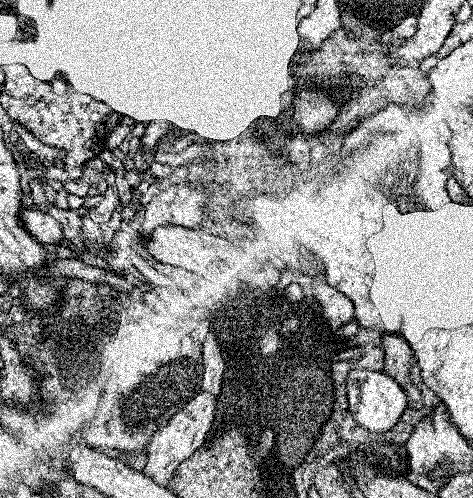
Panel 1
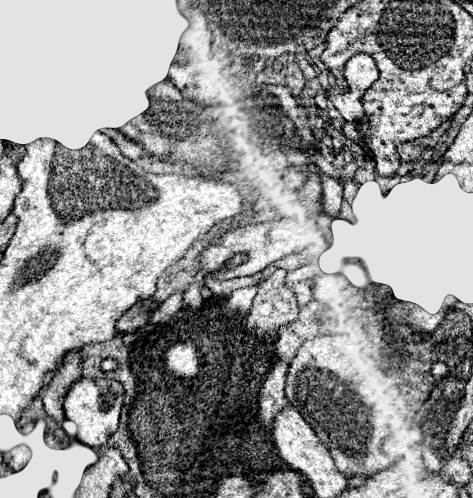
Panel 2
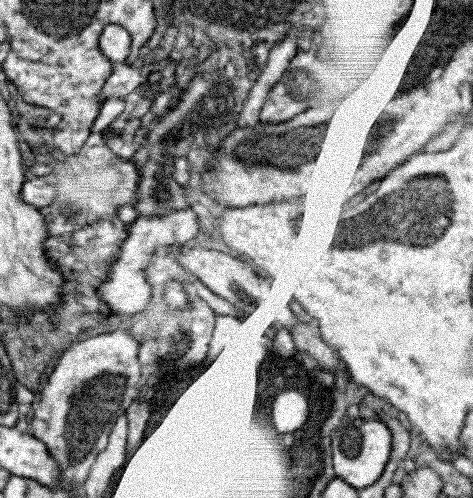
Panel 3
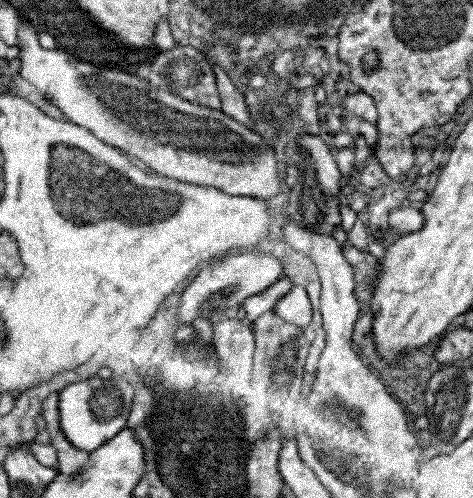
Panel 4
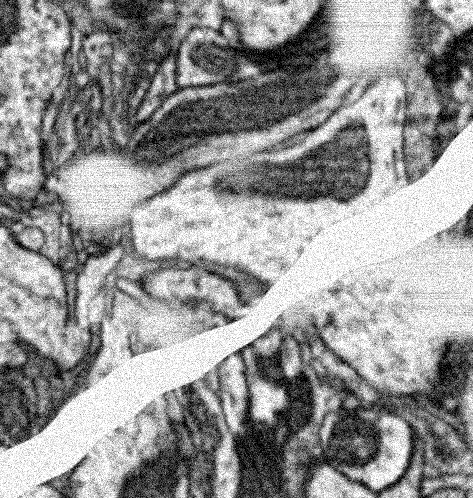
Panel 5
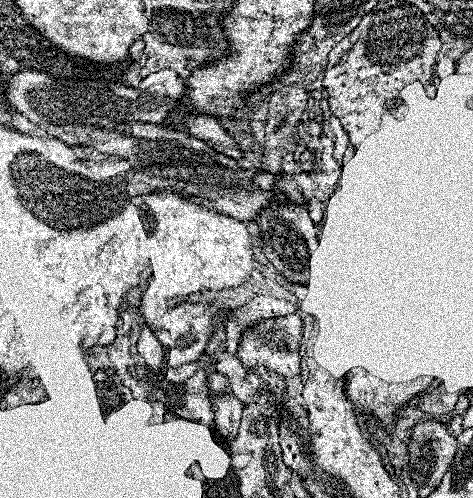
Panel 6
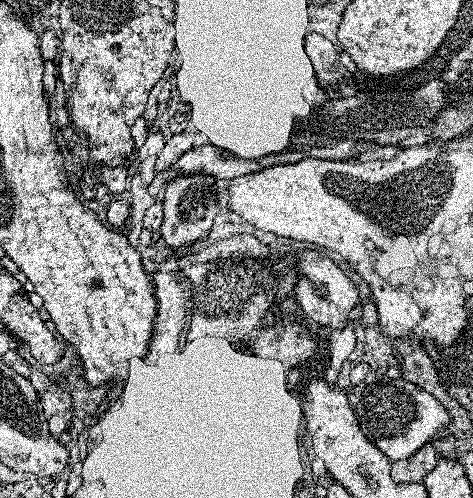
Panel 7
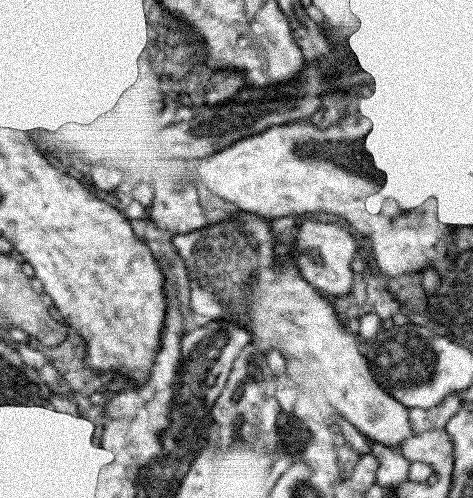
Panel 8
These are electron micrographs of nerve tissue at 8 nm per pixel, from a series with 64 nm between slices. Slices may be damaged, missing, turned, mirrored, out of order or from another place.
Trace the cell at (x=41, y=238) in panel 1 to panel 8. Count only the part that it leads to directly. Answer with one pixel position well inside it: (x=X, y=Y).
(x=107, y=179)

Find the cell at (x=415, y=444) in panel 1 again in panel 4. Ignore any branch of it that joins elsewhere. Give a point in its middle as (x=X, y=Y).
(x=28, y=480)

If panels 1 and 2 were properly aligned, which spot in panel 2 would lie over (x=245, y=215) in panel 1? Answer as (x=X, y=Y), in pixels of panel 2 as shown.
(x=218, y=203)

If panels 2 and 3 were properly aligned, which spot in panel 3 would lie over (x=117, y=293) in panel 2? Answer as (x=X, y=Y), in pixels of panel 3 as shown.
(x=353, y=335)

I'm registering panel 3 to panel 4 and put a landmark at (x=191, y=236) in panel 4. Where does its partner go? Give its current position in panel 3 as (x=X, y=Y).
(x=277, y=253)

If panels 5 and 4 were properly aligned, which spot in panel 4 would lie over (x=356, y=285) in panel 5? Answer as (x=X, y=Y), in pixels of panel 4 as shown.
(x=84, y=284)

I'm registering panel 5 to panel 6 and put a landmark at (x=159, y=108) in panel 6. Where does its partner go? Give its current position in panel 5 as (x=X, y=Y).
(x=200, y=68)

